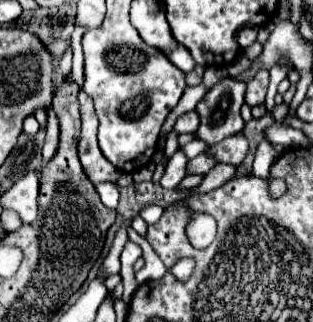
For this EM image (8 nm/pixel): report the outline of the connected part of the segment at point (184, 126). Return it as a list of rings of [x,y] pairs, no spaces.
[[[195,110],[183,114],[177,122],[175,122],[175,130],[179,134],[185,134],[185,132],[195,132],[195,128],[199,126],[199,114]]]

